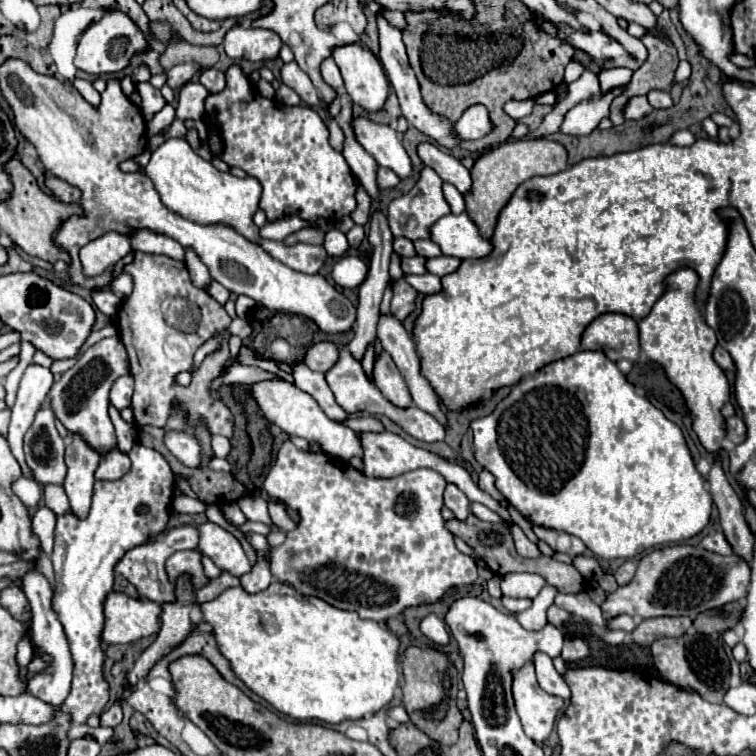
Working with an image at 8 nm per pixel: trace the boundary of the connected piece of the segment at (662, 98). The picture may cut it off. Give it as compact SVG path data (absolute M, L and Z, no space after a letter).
M650 90L648 92L648 102L654 106L654 108L670 108L672 106L672 98L668 92L664 90Z

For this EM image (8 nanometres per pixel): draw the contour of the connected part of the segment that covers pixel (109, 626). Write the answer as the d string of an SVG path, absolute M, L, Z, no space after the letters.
M112 592L104 604L104 614L106 614L106 626L104 626L102 640L106 644L128 644L128 642L158 634L162 606L150 600L134 600L122 592Z

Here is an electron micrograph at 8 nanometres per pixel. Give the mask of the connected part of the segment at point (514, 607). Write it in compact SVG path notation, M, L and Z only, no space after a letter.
M504 596L504 598L502 598L502 604L506 606L506 610L508 610L508 612L518 614L518 612L526 610L532 602L530 602L530 600L526 600L526 598L522 598L522 600L520 600L520 598L506 598L506 596Z

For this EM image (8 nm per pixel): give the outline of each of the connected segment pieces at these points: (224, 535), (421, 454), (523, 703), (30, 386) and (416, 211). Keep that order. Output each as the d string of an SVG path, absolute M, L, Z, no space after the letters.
M204 522L200 528L200 552L208 556L222 572L228 572L236 578L250 572L250 562L240 546L240 542L220 526Z
M382 432L382 434L362 434L362 446L364 446L364 466L362 466L362 472L368 476L368 478L394 478L394 476L400 476L404 472L410 472L410 470L416 470L416 468L434 468L436 472L440 472L444 476L444 480L448 484L454 484L458 486L470 502L480 502L484 506L488 506L490 510L498 512L502 518L510 520L510 514L506 508L502 508L490 494L486 494L484 490L480 490L470 474L460 466L460 464L454 464L454 462L448 462L428 450L422 450L422 448L416 448L412 444L408 444L404 438L400 438L398 434L392 434L392 432Z
M532 664L514 672L514 702L518 716L522 720L524 732L536 742L542 744L548 740L558 710L564 706L564 700L552 694L546 694L532 672Z
M30 364L22 376L20 390L16 404L12 408L12 420L10 420L10 432L8 432L8 444L18 460L20 468L24 474L28 474L28 466L24 462L24 452L22 452L22 440L28 428L32 426L32 420L36 412L42 408L50 388L52 388L52 372L44 366Z
M424 168L420 178L415 181L411 191L407 194L395 198L388 206L388 223L394 237L404 237L408 240L426 240L430 238L430 228L432 224L450 214L448 202L444 200L442 194L442 178L432 170L432 168Z

